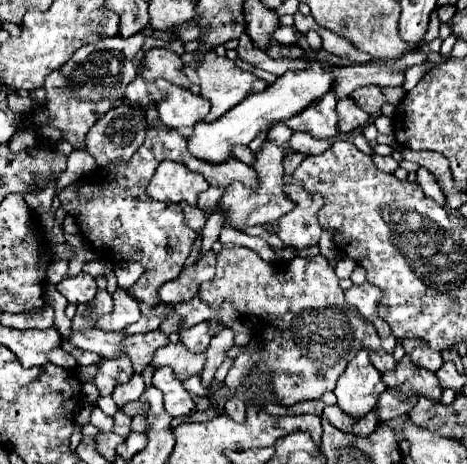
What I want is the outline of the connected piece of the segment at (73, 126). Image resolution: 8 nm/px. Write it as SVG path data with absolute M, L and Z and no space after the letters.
M137 32L127 40L119 36L97 40L95 44L79 48L69 62L65 62L45 78L45 106L49 112L53 112L55 124L63 132L63 140L67 140L73 150L85 152L85 134L89 132L89 128L111 110L113 102L125 96L125 86L137 76L133 58L143 52L147 38L153 36Z

